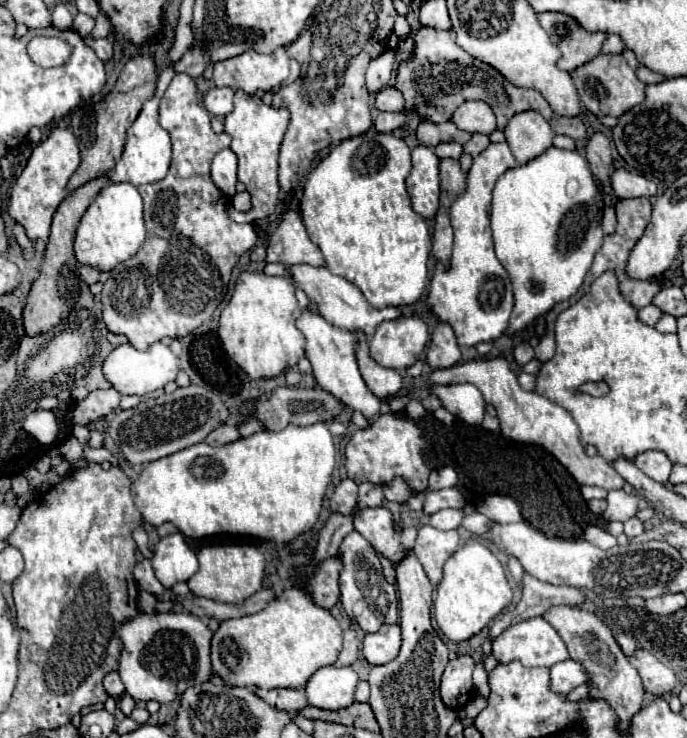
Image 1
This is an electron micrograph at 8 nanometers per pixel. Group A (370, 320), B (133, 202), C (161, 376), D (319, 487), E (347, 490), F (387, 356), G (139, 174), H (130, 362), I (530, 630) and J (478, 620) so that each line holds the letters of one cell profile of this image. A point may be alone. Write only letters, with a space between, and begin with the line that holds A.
A
B
C H
D
E
F
G
I
J

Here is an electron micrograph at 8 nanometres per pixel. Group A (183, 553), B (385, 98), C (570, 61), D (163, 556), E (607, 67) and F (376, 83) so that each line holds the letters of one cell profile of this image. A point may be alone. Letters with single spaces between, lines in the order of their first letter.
A D
B
C
E
F

